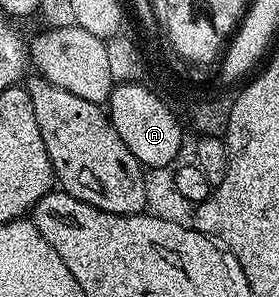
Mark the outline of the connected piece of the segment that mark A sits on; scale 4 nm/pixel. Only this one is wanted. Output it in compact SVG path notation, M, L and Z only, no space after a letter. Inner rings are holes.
M142 81L125 82L112 89L109 99L111 123L113 128L117 128L117 136L125 140L125 148L137 156L143 167L170 167L183 146L183 130L162 97L149 102L143 100L143 85Z

